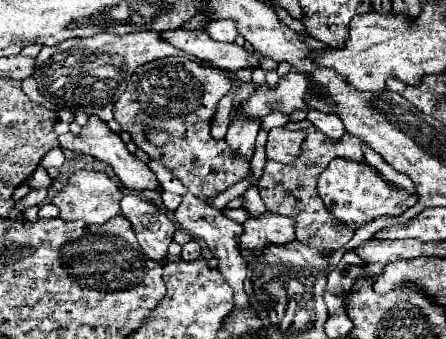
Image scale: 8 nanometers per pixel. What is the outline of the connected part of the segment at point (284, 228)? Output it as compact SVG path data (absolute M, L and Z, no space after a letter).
M271 211L261 213L259 217L249 217L243 223L241 249L249 259L255 251L263 249L267 243L289 243L295 239L295 219L289 215L277 215Z

